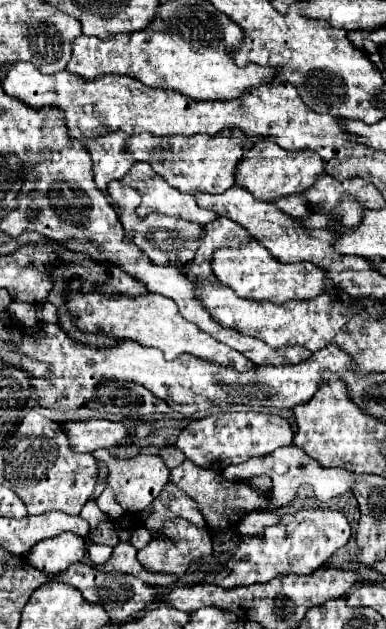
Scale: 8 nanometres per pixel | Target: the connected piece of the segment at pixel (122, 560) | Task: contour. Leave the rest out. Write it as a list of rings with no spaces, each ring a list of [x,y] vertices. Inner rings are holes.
[[[120,540],[116,546],[114,546],[114,552],[112,552],[112,558],[98,566],[100,570],[106,570],[106,572],[128,572],[132,576],[138,576],[138,578],[148,578],[152,574],[148,574],[136,560],[136,548],[126,542],[126,540]]]

